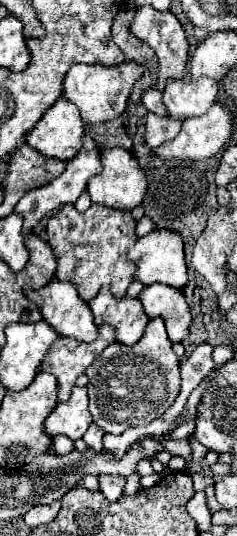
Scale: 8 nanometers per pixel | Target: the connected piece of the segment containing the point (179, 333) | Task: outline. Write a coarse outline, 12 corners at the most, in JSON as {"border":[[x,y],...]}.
{"border":[[148,285],[138,299],[150,319],[166,321],[168,339],[190,335],[182,289]]}

